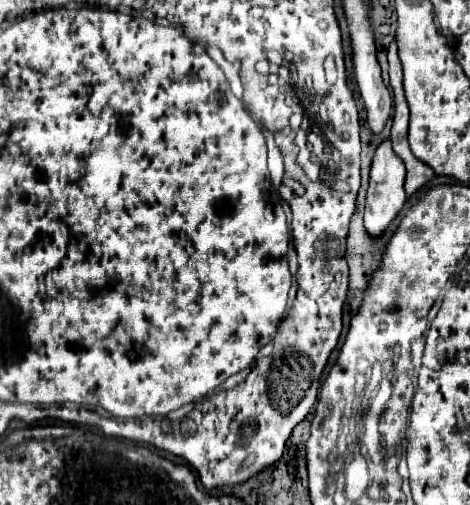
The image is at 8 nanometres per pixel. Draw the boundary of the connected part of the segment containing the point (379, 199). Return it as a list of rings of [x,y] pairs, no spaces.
[[[382,142],[374,154],[374,162],[370,168],[370,186],[368,186],[368,196],[366,196],[366,210],[364,210],[364,226],[366,232],[372,238],[380,238],[390,224],[396,220],[400,210],[404,208],[406,194],[404,194],[404,164],[402,160],[392,152],[390,142]]]

